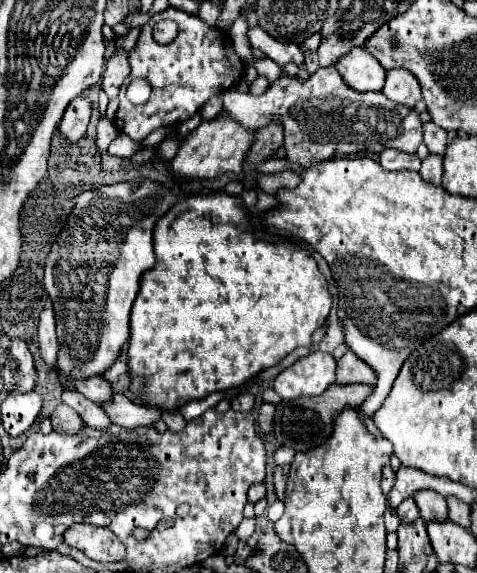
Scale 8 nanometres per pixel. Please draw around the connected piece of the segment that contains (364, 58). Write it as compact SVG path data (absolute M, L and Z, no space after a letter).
M354 47L340 63L336 63L336 69L340 75L344 75L344 81L356 89L356 91L382 91L386 81L386 69L376 61L374 55L364 51L362 47Z

